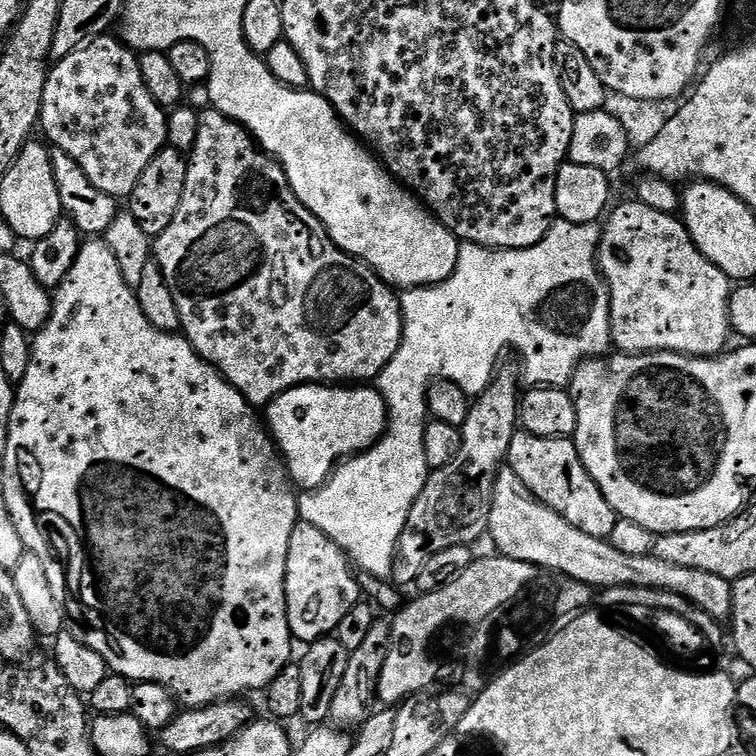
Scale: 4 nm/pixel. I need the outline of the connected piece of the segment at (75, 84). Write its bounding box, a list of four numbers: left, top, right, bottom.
[38,34,168,198]

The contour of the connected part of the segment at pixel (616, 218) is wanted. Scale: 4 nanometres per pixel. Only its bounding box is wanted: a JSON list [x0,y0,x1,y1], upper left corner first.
[598,202,733,356]

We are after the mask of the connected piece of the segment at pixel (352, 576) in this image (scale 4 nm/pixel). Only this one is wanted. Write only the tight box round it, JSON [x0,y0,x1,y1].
[286,522,361,642]

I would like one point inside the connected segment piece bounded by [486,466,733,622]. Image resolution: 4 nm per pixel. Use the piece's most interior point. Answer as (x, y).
(522, 527)

